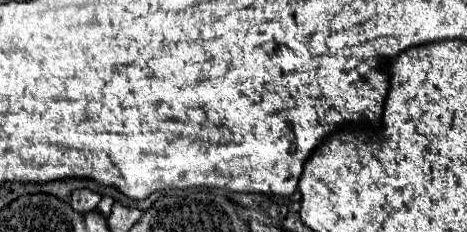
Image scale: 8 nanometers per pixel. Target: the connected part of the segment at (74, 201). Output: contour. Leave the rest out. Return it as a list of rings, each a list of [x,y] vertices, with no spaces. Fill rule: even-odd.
[[[89,189],[73,191],[73,195],[69,197],[69,203],[71,203],[71,207],[73,207],[77,213],[87,213],[87,211],[95,209],[99,201],[101,201],[101,195],[93,193],[93,191],[89,191]]]

